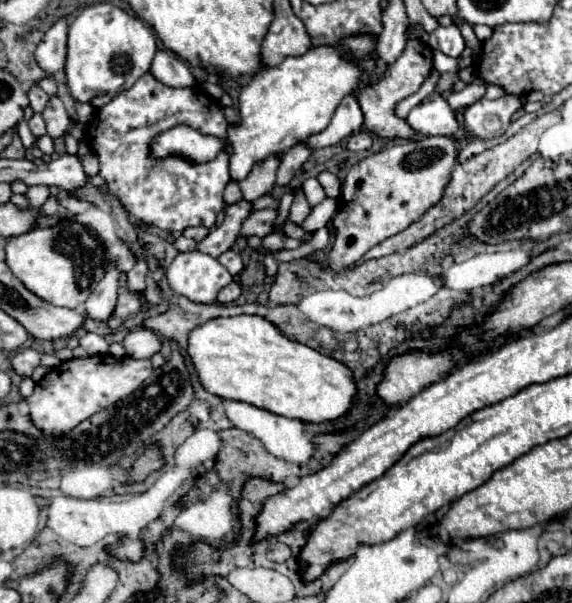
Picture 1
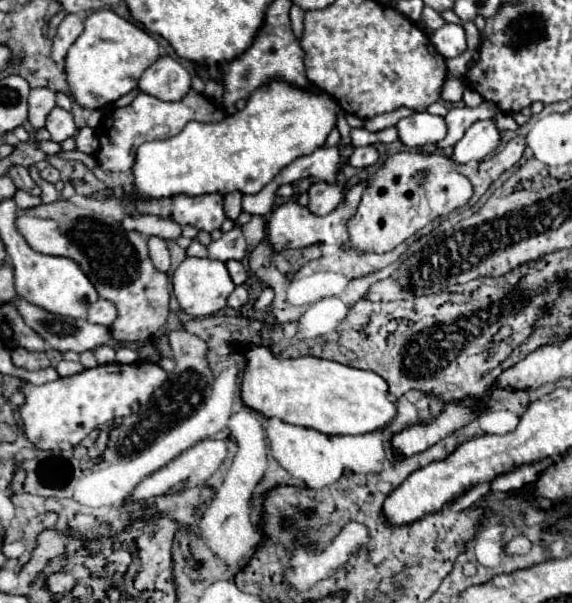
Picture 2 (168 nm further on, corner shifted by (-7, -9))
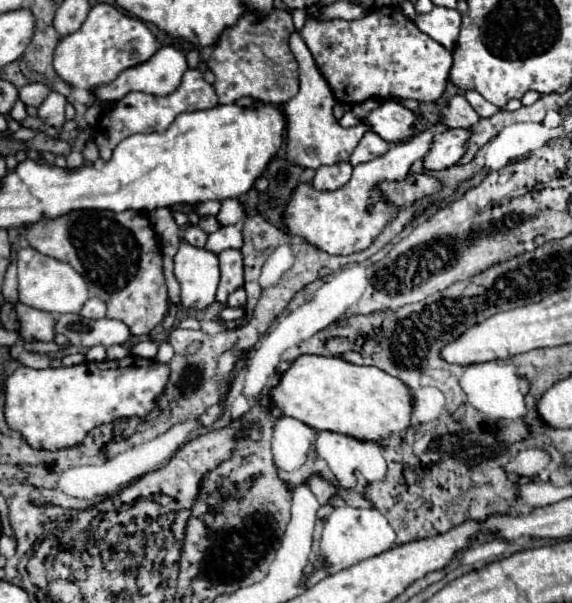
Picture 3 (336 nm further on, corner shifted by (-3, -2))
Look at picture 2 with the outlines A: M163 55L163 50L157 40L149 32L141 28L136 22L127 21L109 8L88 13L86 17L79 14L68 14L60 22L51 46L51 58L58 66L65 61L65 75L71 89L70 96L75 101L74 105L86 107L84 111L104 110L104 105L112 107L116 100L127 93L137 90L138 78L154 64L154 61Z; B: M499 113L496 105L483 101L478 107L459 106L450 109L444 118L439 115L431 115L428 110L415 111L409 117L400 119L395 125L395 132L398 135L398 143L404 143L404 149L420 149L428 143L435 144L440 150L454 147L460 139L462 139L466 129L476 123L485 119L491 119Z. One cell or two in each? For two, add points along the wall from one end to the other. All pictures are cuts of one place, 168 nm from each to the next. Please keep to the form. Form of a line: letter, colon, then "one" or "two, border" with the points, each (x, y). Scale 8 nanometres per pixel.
A: two, border (84, 17), (83, 29), (67, 49), (64, 57), (65, 60)
B: two, border (444, 118), (446, 134), (434, 143)

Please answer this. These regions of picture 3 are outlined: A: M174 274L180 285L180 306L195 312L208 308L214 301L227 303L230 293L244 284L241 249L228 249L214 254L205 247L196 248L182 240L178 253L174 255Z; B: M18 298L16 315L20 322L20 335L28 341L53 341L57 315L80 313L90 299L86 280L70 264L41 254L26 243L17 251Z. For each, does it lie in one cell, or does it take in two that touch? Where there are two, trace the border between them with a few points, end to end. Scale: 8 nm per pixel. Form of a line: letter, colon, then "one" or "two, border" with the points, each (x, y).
A: two, border (217, 254), (220, 277), (215, 293), (216, 300)
B: two, border (18, 301), (50, 311), (56, 315)

